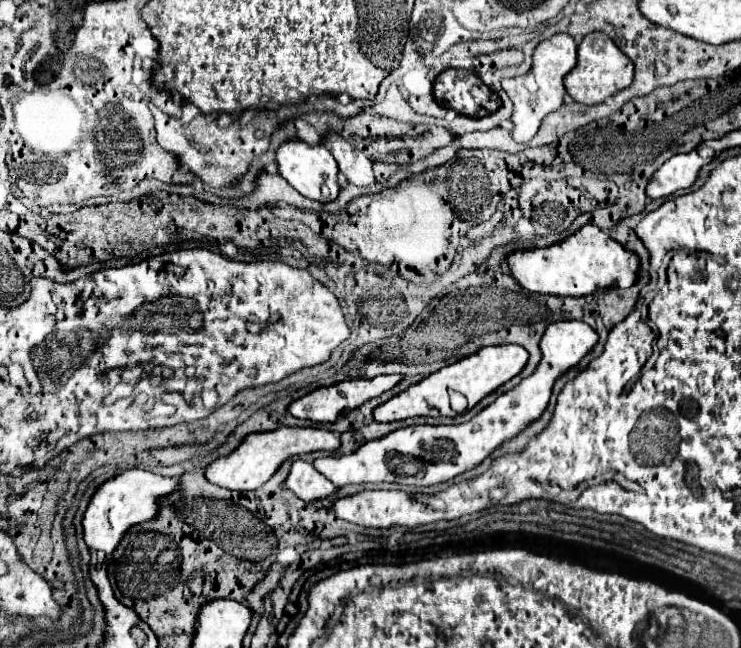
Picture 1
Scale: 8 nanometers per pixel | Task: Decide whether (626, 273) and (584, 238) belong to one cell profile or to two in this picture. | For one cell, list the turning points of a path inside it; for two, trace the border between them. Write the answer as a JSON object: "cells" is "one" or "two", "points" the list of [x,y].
{"cells":"one","points":[[603,256]]}

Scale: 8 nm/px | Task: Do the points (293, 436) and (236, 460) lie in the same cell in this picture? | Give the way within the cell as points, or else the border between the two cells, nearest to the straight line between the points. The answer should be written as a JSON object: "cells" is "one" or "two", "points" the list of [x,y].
{"cells":"one","points":[[265,452]]}

